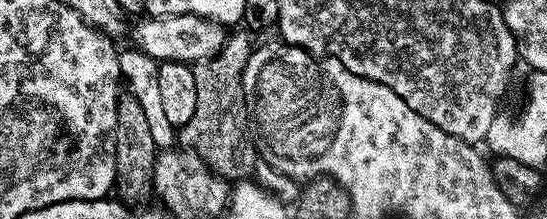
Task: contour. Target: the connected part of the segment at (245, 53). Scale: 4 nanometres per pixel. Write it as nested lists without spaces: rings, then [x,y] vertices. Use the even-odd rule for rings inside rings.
[[[247,32],[236,33],[227,38],[224,44],[208,58],[207,61],[199,62],[194,68],[194,83],[198,83],[198,103],[194,106],[194,115],[190,123],[186,123],[179,130],[178,137],[188,149],[197,153],[208,168],[218,176],[227,179],[244,179],[249,176],[248,173],[258,165],[258,149],[248,138],[248,129],[250,133],[250,110],[248,100],[244,94],[244,72],[246,63],[250,59],[254,48],[253,38]]]

